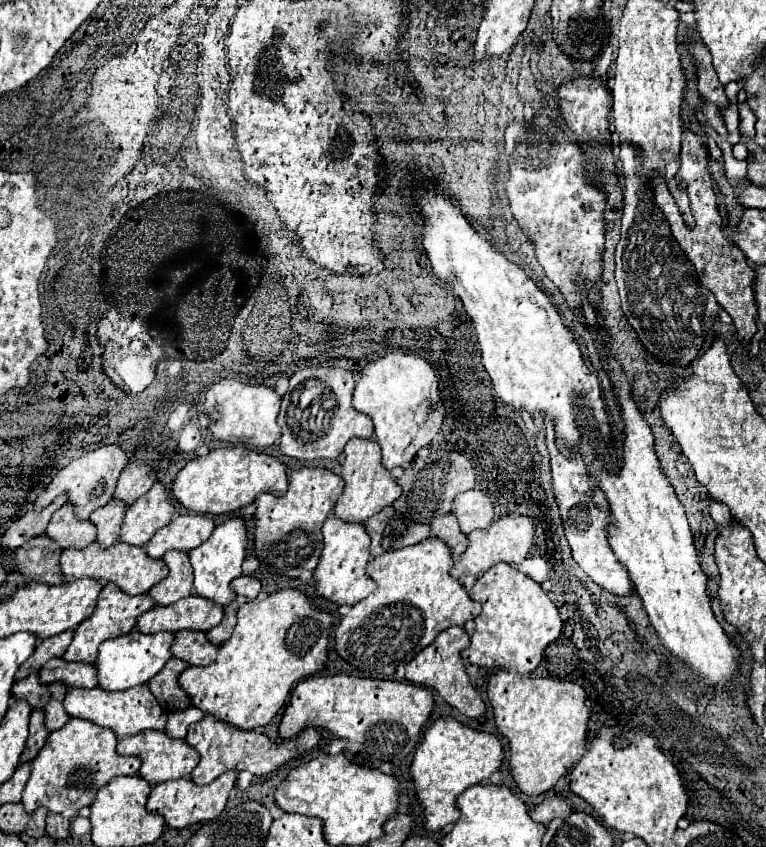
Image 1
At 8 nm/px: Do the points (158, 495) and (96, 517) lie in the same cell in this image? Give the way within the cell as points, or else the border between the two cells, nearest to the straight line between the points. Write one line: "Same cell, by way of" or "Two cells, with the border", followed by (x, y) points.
Two cells, with the border (119, 540), (120, 531), (122, 530), (122, 523), (126, 511), (128, 510), (128, 506)

